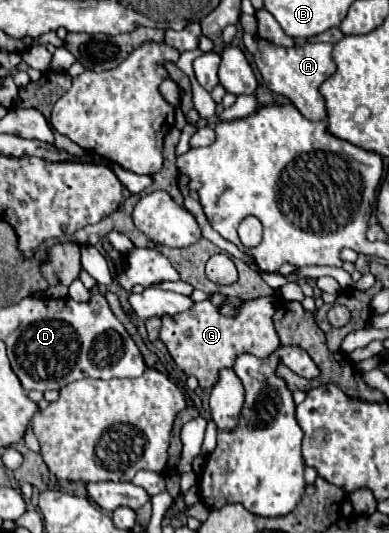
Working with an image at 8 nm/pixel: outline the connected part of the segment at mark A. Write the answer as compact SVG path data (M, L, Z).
M259 40L257 52L255 52L255 64L263 76L263 82L269 86L269 90L289 98L295 108L309 120L325 120L325 98L319 92L319 86L335 72L335 62L331 58L333 44L319 42L319 44L305 44L299 42L293 48L281 48L267 40Z

